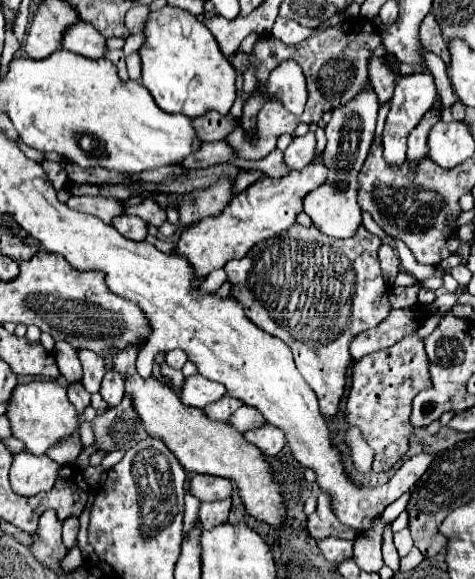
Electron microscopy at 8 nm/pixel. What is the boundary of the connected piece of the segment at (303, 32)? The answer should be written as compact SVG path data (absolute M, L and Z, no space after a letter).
M277 17L275 25L273 25L273 37L277 37L279 41L283 41L285 45L297 45L301 43L303 39L307 39L311 33L315 33L315 29L309 29L309 27L303 27L291 19L283 19L283 17Z

